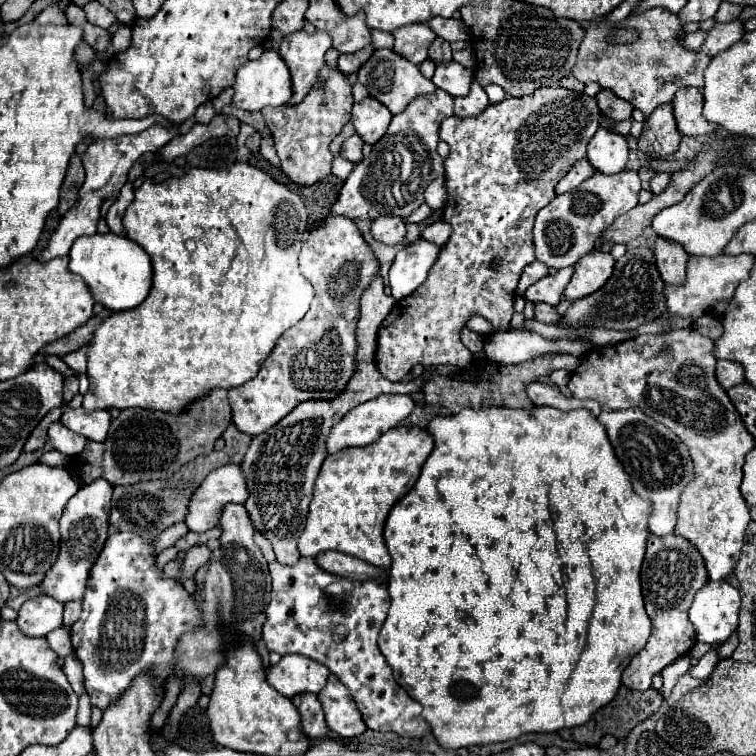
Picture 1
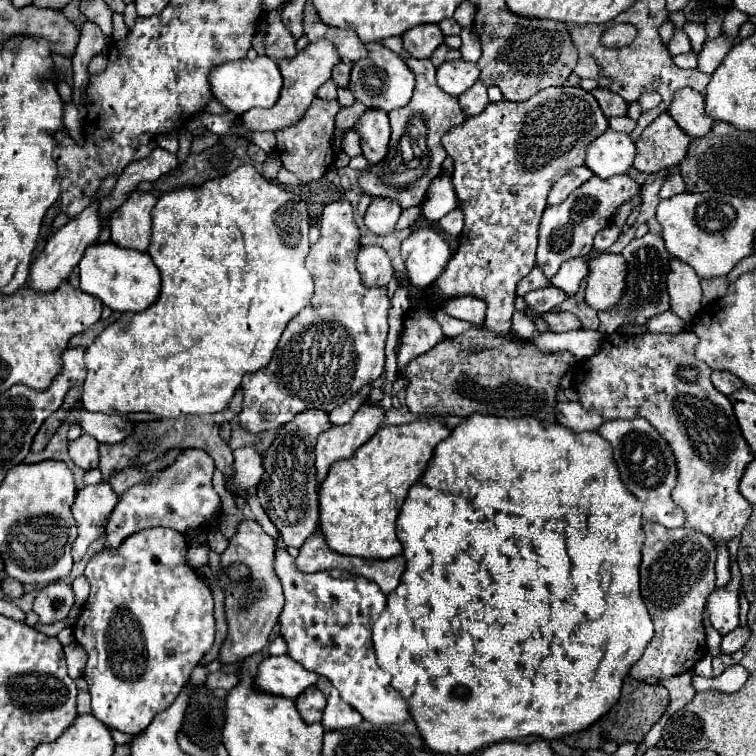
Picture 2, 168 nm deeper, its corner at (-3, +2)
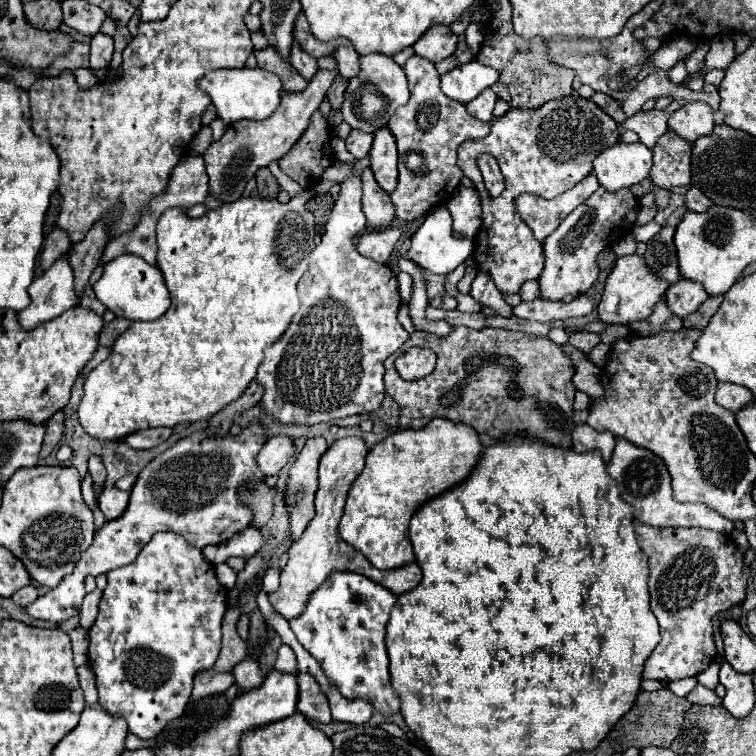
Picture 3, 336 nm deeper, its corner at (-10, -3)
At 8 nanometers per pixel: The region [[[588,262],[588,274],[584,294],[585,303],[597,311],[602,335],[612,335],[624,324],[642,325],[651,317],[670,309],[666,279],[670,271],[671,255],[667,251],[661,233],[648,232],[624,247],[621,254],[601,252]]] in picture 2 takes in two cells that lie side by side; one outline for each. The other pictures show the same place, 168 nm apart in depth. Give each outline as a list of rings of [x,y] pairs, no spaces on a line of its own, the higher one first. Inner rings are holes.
[[[648,232],[643,237],[634,238],[629,245],[624,247],[621,255],[626,260],[628,271],[625,294],[620,302],[617,302],[616,307],[597,312],[599,319],[597,331],[604,337],[617,332],[621,325],[642,325],[651,317],[661,315],[670,309],[666,279],[670,271],[671,255],[666,249],[662,234]]]
[[[601,252],[588,262],[585,303],[597,312],[616,307],[625,294],[627,264],[623,255]]]

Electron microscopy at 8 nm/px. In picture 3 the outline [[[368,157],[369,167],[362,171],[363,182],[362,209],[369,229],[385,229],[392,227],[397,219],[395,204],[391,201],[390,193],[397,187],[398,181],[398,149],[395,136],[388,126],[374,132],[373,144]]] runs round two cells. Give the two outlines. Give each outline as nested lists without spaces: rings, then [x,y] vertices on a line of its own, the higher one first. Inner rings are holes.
[[[388,126],[374,132],[368,157],[375,180],[385,192],[391,193],[398,181],[398,149],[395,136]]]
[[[370,167],[364,168],[361,180],[363,182],[362,209],[369,229],[385,229],[392,227],[397,219],[395,204],[390,193],[385,192]]]

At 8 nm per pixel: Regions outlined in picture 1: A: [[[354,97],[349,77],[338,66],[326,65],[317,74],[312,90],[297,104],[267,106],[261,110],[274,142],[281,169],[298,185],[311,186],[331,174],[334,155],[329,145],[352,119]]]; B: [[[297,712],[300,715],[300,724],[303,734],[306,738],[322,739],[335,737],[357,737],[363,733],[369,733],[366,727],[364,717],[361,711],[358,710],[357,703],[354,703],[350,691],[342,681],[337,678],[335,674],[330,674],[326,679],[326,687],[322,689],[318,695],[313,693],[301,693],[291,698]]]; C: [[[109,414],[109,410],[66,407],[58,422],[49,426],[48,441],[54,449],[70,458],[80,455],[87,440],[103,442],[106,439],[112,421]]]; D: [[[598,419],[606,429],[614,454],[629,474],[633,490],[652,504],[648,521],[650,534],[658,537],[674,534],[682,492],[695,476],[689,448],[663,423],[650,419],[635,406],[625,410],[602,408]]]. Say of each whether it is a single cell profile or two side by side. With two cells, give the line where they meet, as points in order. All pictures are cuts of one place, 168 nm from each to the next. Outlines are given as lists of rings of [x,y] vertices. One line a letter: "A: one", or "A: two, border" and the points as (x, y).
A: one
B: two, border (318, 695), (325, 724), (333, 734)
C: two, border (58, 422), (60, 421), (87, 439)
D: one

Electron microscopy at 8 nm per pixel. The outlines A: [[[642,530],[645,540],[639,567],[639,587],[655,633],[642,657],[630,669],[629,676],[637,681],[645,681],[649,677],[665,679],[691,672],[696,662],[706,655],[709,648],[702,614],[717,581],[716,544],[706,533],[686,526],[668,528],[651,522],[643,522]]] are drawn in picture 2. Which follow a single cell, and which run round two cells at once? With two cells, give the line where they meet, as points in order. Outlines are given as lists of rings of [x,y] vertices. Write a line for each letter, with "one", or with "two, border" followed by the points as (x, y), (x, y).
A: one

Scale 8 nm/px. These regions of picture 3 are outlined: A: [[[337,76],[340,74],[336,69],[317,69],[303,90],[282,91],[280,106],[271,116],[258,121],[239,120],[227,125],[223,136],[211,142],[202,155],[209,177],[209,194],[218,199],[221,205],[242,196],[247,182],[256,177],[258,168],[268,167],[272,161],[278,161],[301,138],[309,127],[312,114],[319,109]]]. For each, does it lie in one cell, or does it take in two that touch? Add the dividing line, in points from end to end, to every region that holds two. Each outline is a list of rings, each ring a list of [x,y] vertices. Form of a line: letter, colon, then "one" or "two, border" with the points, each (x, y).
A: one

